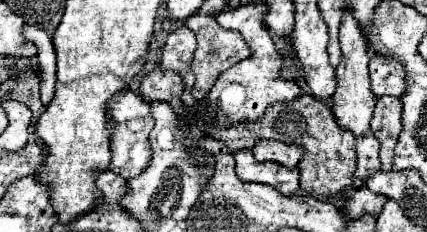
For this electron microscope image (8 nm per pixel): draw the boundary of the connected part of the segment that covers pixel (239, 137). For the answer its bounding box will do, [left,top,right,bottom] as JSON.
[206,94,356,196]

